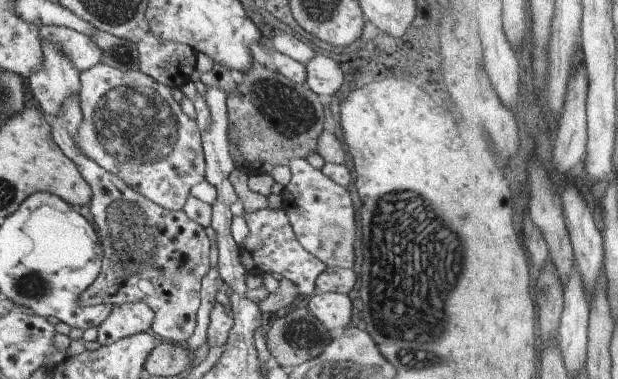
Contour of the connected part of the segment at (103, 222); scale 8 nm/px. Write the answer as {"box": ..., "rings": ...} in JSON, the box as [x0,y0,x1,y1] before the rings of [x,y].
{"box":[50,96,212,344],"rings":[[[78,96],[71,97],[62,106],[56,118],[50,120],[53,139],[60,150],[79,168],[82,178],[90,185],[90,212],[98,228],[98,240],[102,245],[102,268],[98,278],[79,296],[82,305],[92,306],[104,303],[121,305],[142,301],[154,311],[153,330],[164,340],[185,344],[195,329],[198,307],[201,303],[201,280],[211,267],[209,261],[212,244],[205,228],[190,220],[183,210],[171,211],[152,202],[148,197],[127,185],[117,174],[102,168],[97,162],[82,154],[74,136],[83,119]]]}

